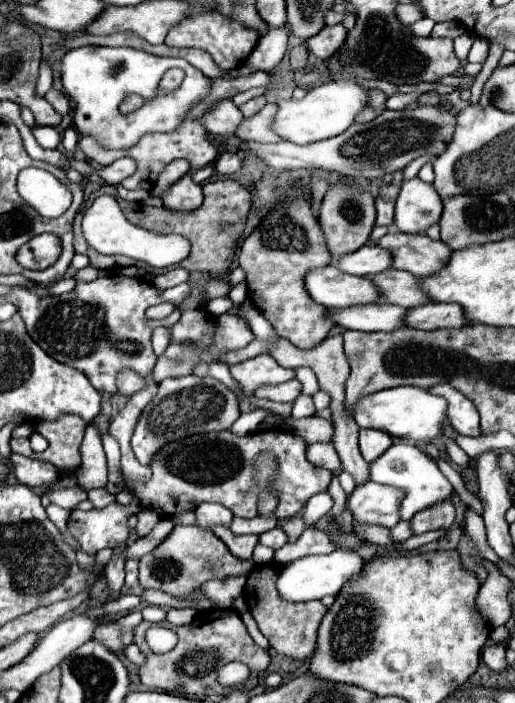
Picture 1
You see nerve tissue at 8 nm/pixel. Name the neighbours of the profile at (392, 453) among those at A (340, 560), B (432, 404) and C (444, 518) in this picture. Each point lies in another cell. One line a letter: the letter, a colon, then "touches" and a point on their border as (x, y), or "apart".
A: apart
B: touches (409, 442)
C: touches (429, 507)

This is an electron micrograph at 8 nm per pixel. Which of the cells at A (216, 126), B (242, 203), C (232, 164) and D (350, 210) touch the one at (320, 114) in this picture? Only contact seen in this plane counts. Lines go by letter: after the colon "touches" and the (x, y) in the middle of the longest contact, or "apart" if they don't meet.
A: apart
B: apart
C: apart
D: apart

